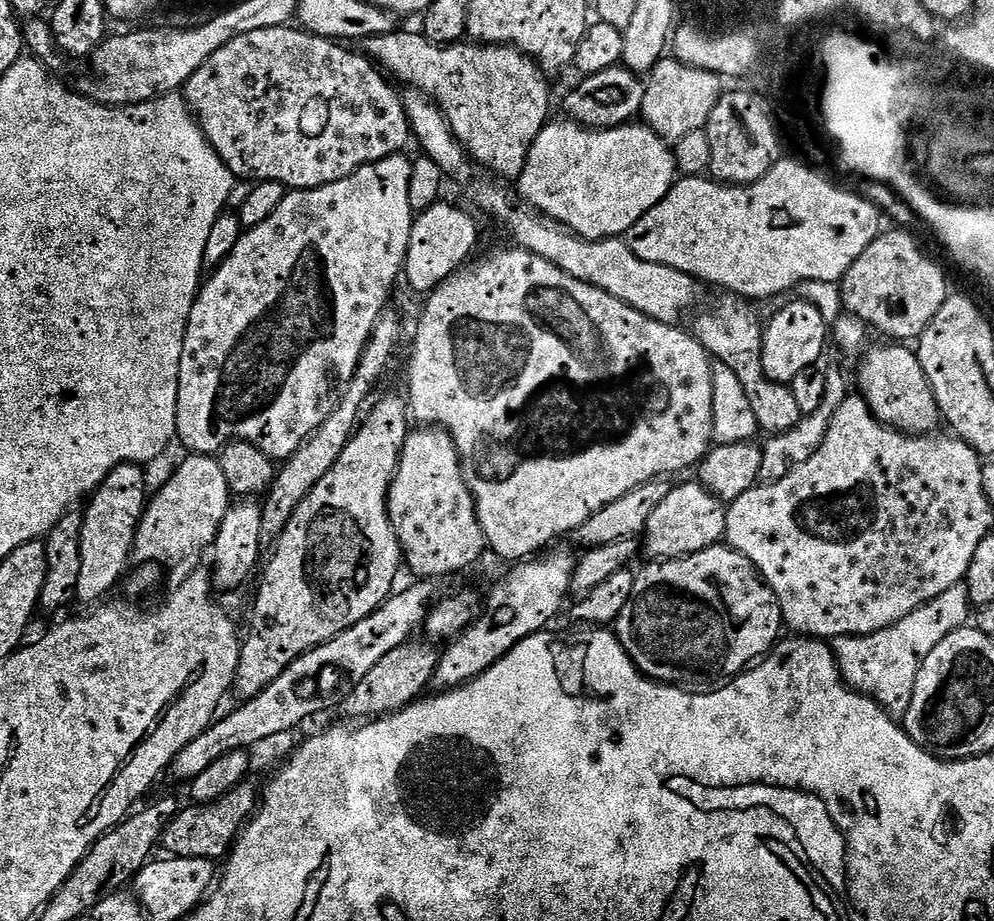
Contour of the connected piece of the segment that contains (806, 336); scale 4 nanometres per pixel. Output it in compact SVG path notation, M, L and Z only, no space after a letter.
M796 300L785 308L780 308L772 316L772 321L764 324L764 349L762 366L774 382L791 386L794 377L801 370L815 368L821 363L824 343L830 340L830 324L824 321L820 308L808 300Z

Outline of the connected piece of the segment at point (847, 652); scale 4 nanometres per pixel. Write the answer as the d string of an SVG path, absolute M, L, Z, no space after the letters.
M959 583L950 586L946 594L938 594L938 598L918 606L918 610L906 614L906 618L874 634L839 637L835 641L834 651L845 684L850 685L855 692L876 700L893 720L903 721L906 710L910 710L910 701L914 698L914 682L918 682L918 670L922 670L922 662L930 658L934 646L938 646L942 638L965 627L973 612L974 605L968 597L967 587Z

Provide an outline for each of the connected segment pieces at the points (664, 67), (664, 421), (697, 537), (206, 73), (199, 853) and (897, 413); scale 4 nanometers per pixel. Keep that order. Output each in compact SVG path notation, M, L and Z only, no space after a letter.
M675 58L660 60L647 73L639 119L669 142L686 138L686 134L694 134L699 128L707 129L710 114L722 95L720 84L721 77L715 72L691 68Z
M512 246L509 252L500 252L481 264L475 264L471 265L472 272L464 270L451 276L427 297L428 305L420 316L416 341L412 344L412 357L408 360L406 404L411 415L420 419L421 425L442 428L452 436L460 455L464 480L476 500L476 513L485 545L491 551L493 548L504 560L523 562L552 546L547 544L554 543L559 536L567 532L568 535L575 533L586 518L598 514L598 510L606 505L618 502L618 498L630 494L630 490L651 480L672 478L675 472L695 469L699 465L714 444L713 361L691 331L684 329L683 332L683 327L658 322L594 286L578 282L578 278L570 278L570 274L558 270L554 262L546 262L546 258L525 252L519 246Z
M699 482L677 483L672 492L666 494L666 499L658 506L658 510L650 514L650 522L646 522L642 533L642 548L646 556L648 552L649 561L677 560L708 548L711 544L721 543L724 540L725 526L725 501L709 494Z
M296 26L254 30L250 34L242 34L230 42L226 42L226 46L222 46L222 50L218 50L218 54L214 54L210 58L210 62L206 62L206 66L202 66L202 70L198 70L198 74L189 78L186 85L186 99L193 113L198 117L200 127L204 129L214 150L226 162L233 177L239 178L241 181L269 180L278 182L288 190L317 188L326 186L330 182L338 182L342 178L354 174L362 166L405 151L404 147L407 146L408 140L410 144L410 129L408 115L404 113L403 99L398 92L391 88L393 85L385 79L381 69L373 61L359 51L351 52L348 48L351 47L335 40L316 36L313 32L305 32Z
M245 782L234 786L222 798L209 804L181 807L176 817L166 826L162 848L168 856L182 858L206 858L207 860L223 861L232 851L236 837L243 832L258 811L258 788L252 782Z
M888 346L892 348L876 348L863 353L864 361L860 364L859 395L870 406L870 410L879 418L881 424L887 424L899 431L909 434L932 434L941 427L940 407L934 398L934 390L926 378L926 370L922 370L922 362L915 351L908 346Z

